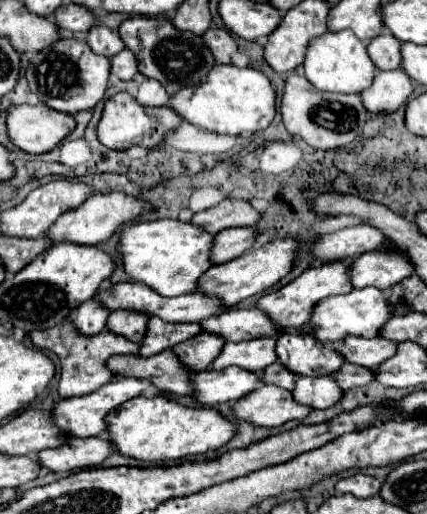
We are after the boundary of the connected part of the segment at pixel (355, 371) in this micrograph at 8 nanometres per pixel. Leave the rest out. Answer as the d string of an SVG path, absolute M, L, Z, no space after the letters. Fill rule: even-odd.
M345 363L343 369L339 369L339 373L333 375L337 379L337 383L341 385L341 389L353 389L353 387L361 387L367 385L371 381L375 381L375 371L361 367L361 365L353 365L353 363Z

